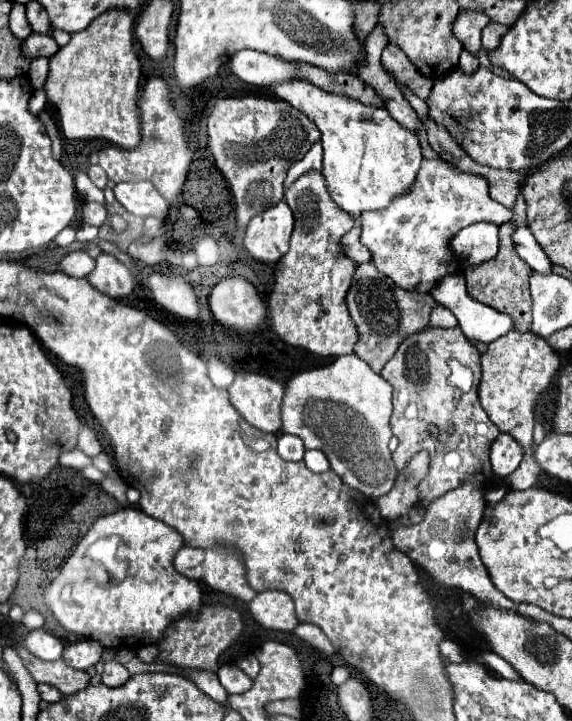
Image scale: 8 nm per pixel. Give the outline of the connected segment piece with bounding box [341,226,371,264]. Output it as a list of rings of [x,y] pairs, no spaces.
[[[355,226],[353,230],[349,230],[343,238],[341,238],[341,246],[343,246],[343,252],[345,256],[349,256],[351,260],[355,262],[371,262],[371,256],[369,256],[369,250],[359,242],[359,234],[361,234],[361,228]]]

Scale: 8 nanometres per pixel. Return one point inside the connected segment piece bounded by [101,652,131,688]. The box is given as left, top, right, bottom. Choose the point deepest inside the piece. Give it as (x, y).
(114, 674)

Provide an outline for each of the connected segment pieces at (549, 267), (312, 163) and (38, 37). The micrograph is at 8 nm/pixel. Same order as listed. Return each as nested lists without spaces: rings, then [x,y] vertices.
[[[519,226],[515,236],[515,250],[517,254],[535,270],[535,272],[553,272],[553,264],[549,262],[549,256],[545,256],[539,242],[533,238],[527,226]]]
[[[317,142],[297,164],[293,164],[289,168],[285,188],[289,188],[301,174],[305,174],[309,170],[321,170],[321,168],[323,168],[323,148],[321,148],[321,142]]]
[[[31,32],[23,40],[21,50],[23,50],[25,58],[33,60],[33,58],[41,58],[41,56],[51,58],[59,50],[59,46],[57,46],[57,42],[53,40],[51,34],[35,34],[35,32]]]

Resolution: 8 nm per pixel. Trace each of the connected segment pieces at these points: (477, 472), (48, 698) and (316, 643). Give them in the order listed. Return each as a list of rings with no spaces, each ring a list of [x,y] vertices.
[[[429,326],[405,338],[395,356],[381,370],[381,376],[393,386],[391,428],[393,436],[399,440],[399,446],[393,452],[397,470],[401,470],[419,450],[431,454],[431,472],[419,484],[421,506],[427,506],[431,500],[457,488],[465,480],[481,486],[495,482],[489,464],[489,446],[499,430],[489,422],[489,416],[477,398],[477,384],[481,378],[479,356],[479,350],[465,338],[461,328],[443,330]]]
[[[37,684],[37,690],[39,690],[41,698],[45,702],[49,702],[49,704],[55,704],[55,702],[59,702],[63,698],[63,694],[55,686],[49,686],[49,684]]]
[[[299,624],[299,626],[295,628],[295,634],[297,634],[303,642],[311,644],[313,648],[317,648],[317,650],[321,650],[321,652],[325,652],[325,654],[333,654],[333,652],[335,652],[333,646],[331,646],[331,642],[329,642],[329,638],[321,632],[321,628],[317,628],[317,626],[313,626],[313,624]]]

